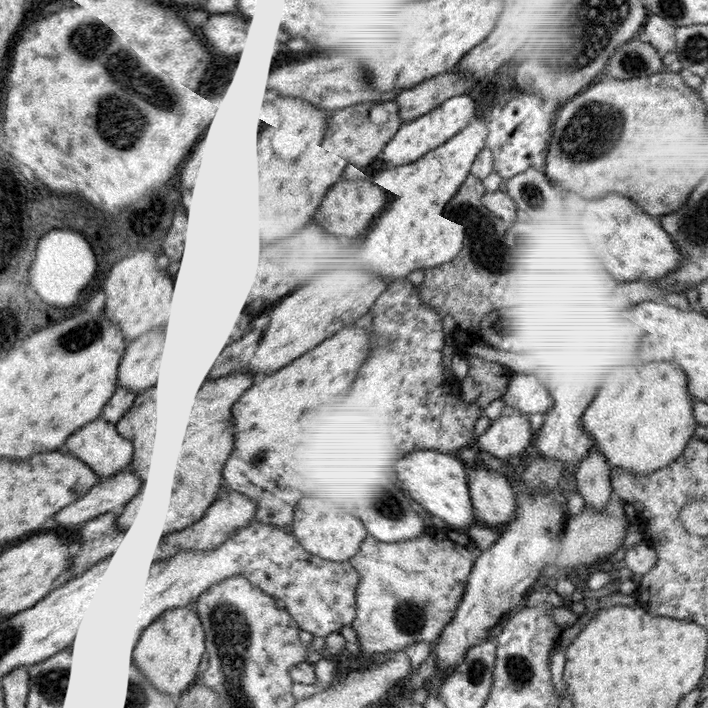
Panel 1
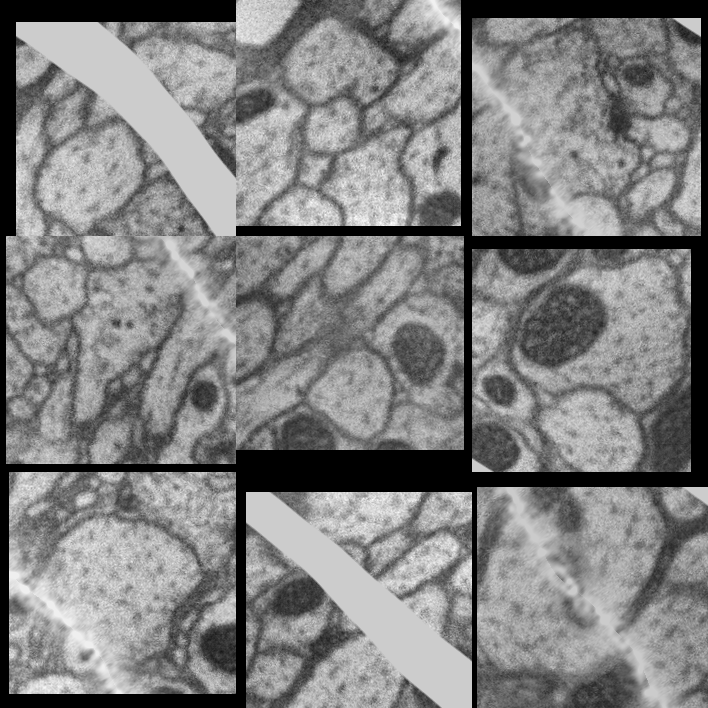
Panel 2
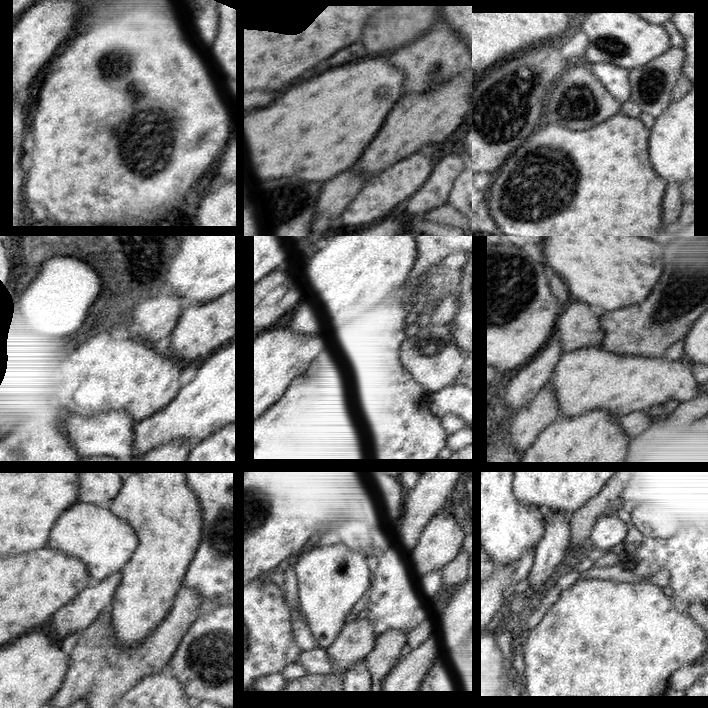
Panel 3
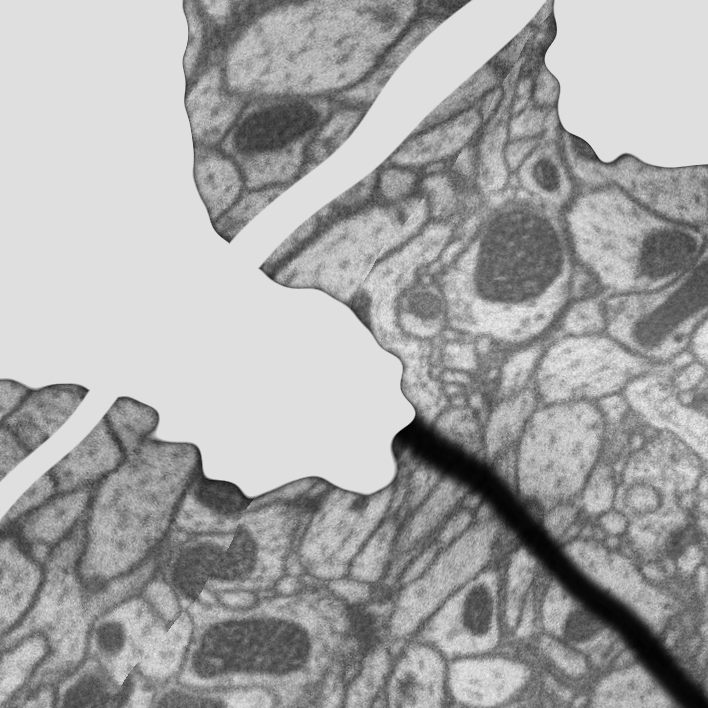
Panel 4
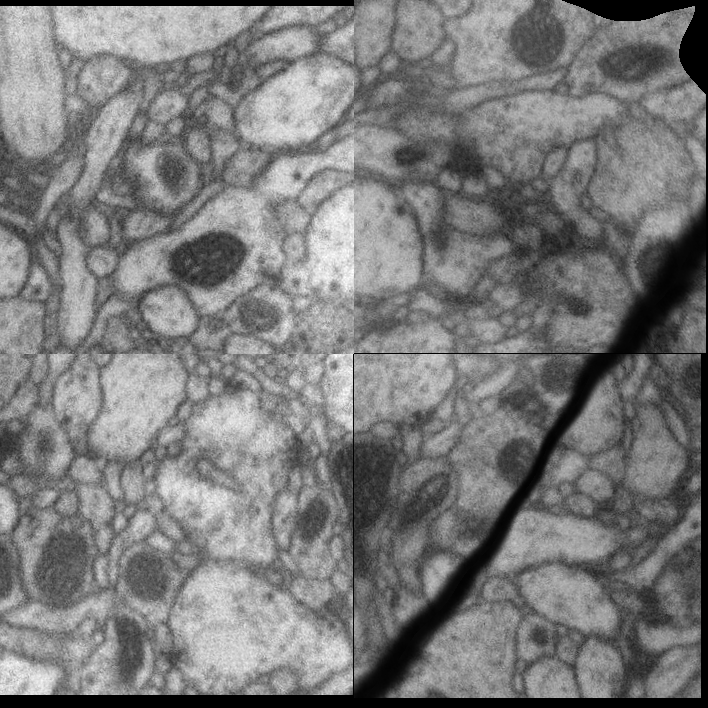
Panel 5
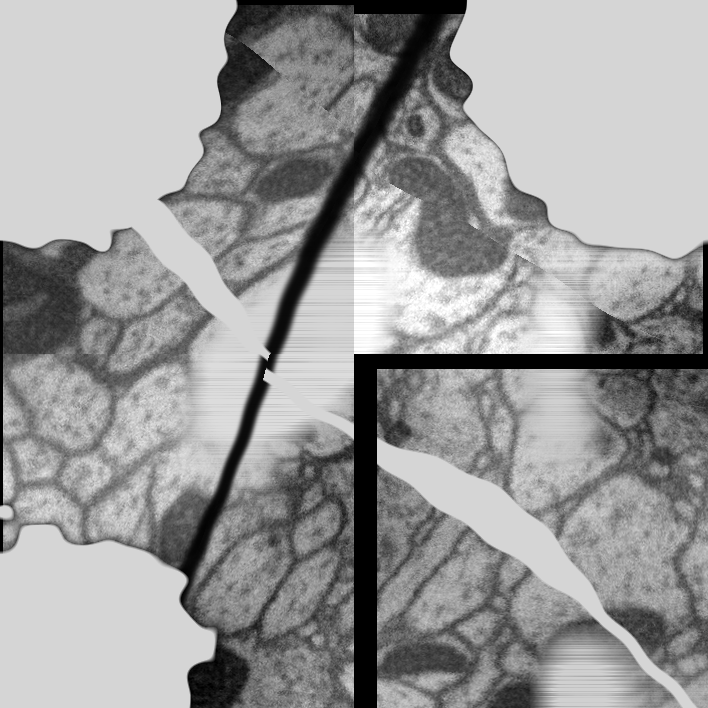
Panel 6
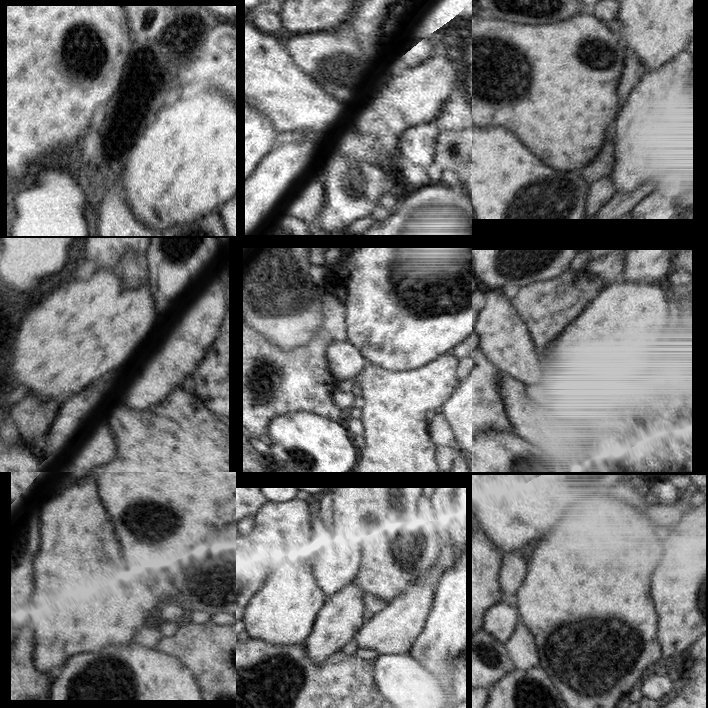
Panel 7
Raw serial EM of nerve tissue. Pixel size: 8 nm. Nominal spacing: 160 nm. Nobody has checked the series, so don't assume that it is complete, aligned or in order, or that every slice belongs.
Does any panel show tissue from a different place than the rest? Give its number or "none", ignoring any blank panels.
5

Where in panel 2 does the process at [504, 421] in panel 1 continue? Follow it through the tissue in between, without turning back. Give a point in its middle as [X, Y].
[651, 193]

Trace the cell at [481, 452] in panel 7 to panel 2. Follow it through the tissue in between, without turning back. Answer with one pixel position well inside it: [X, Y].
[96, 174]

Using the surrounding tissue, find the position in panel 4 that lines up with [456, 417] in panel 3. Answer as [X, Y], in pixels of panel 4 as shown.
[463, 372]

